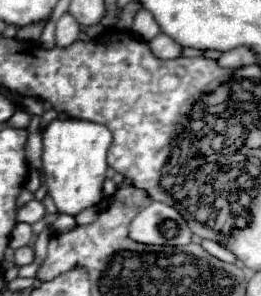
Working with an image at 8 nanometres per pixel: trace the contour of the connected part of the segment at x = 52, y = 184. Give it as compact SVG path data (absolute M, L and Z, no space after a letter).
M55 119L43 131L43 171L47 195L53 197L59 213L77 215L101 201L107 173L107 149L111 131L105 125L81 119Z

